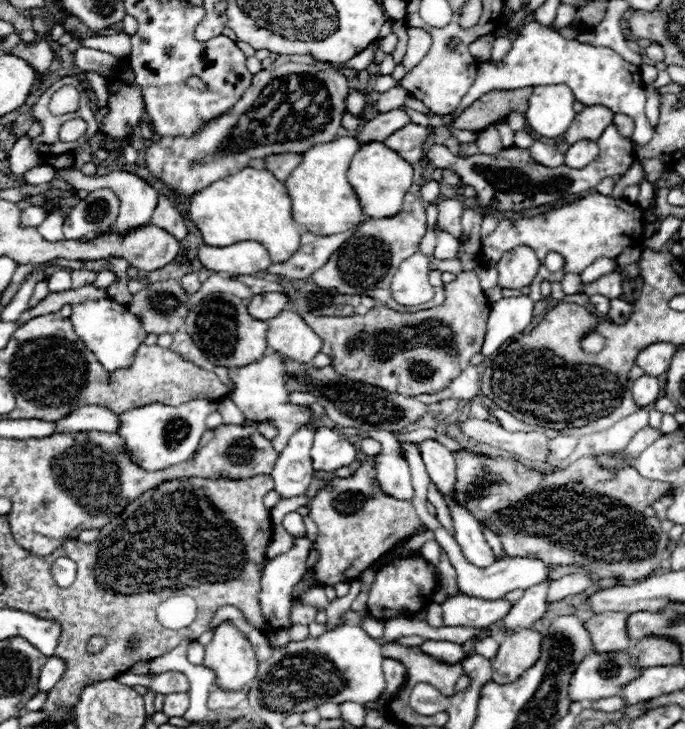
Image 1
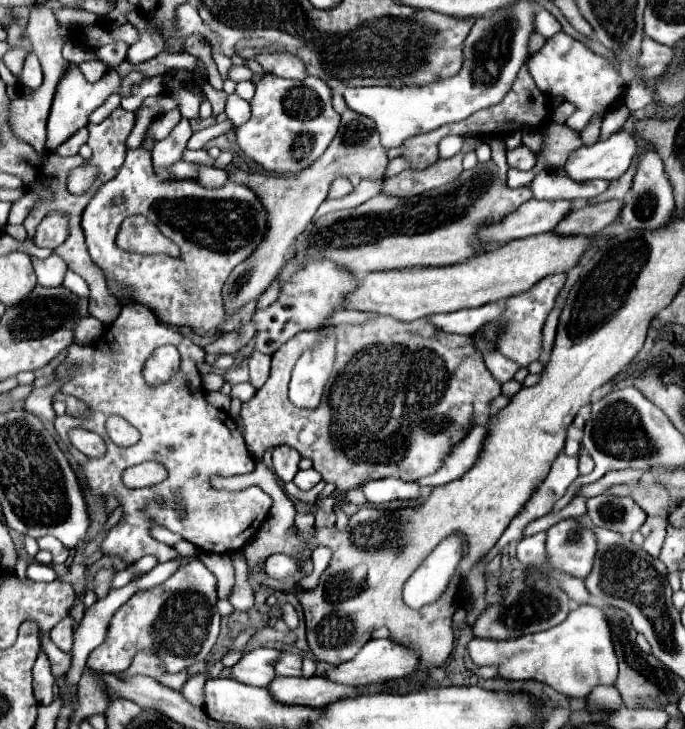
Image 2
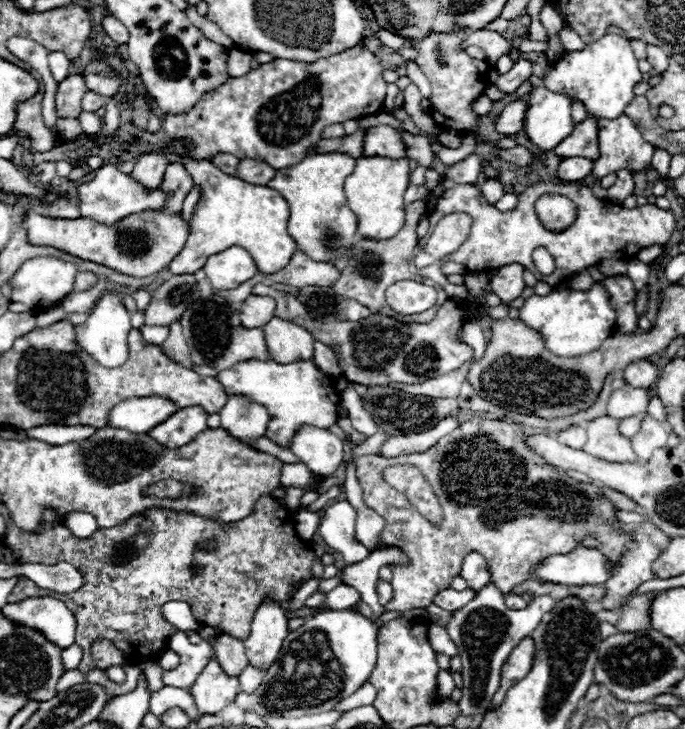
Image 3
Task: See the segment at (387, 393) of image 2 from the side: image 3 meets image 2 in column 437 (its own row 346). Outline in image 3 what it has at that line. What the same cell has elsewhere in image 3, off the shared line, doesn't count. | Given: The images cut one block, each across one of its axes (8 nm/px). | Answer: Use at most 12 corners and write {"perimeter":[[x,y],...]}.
{"perimeter":[[256,284],[276,316],[332,348],[364,386],[418,384],[458,370],[466,302],[428,324],[372,314],[316,322],[292,294]]}

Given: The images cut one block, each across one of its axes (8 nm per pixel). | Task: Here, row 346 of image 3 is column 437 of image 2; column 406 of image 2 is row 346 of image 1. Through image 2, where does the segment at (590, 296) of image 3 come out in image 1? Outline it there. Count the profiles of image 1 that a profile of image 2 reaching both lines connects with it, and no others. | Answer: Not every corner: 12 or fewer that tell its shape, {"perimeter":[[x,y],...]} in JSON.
{"perimeter":[[588,332],[580,346],[584,352],[600,352],[604,336]]}

